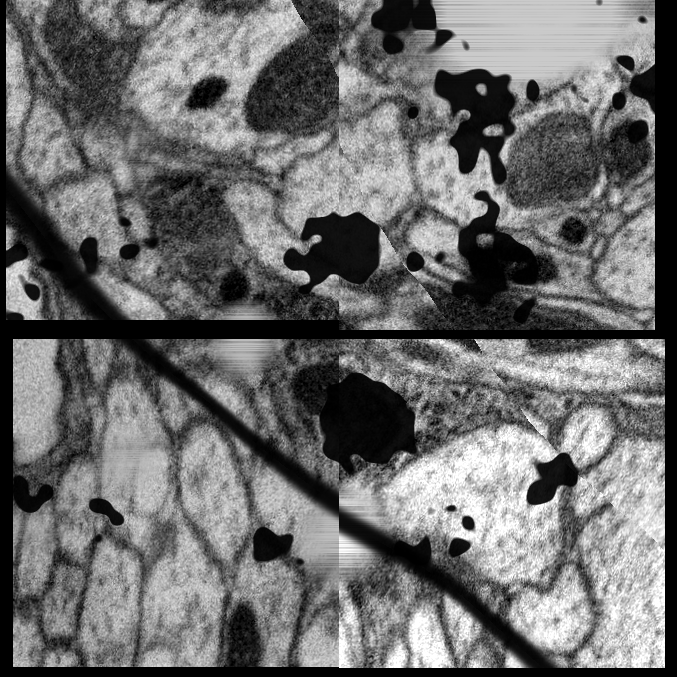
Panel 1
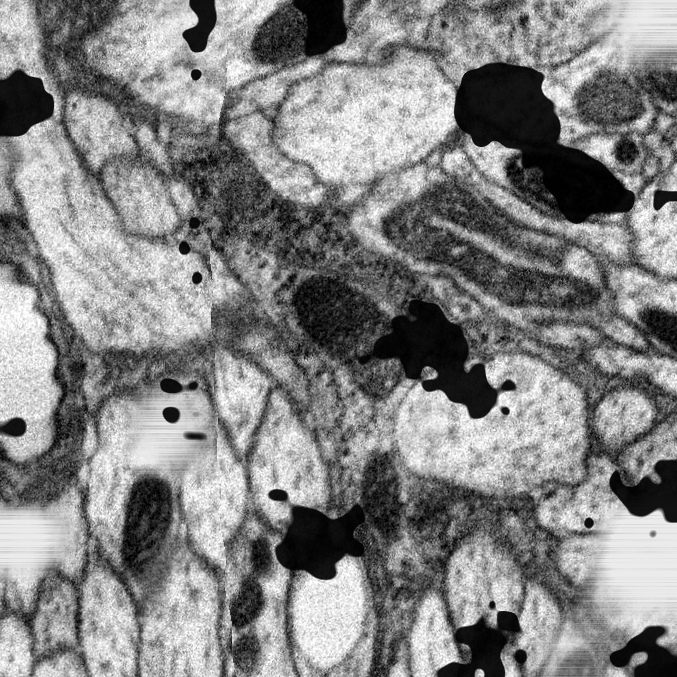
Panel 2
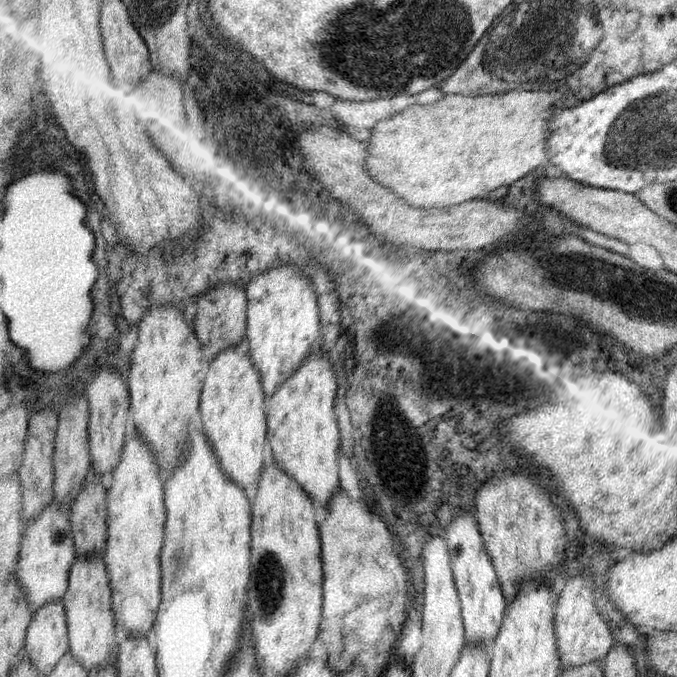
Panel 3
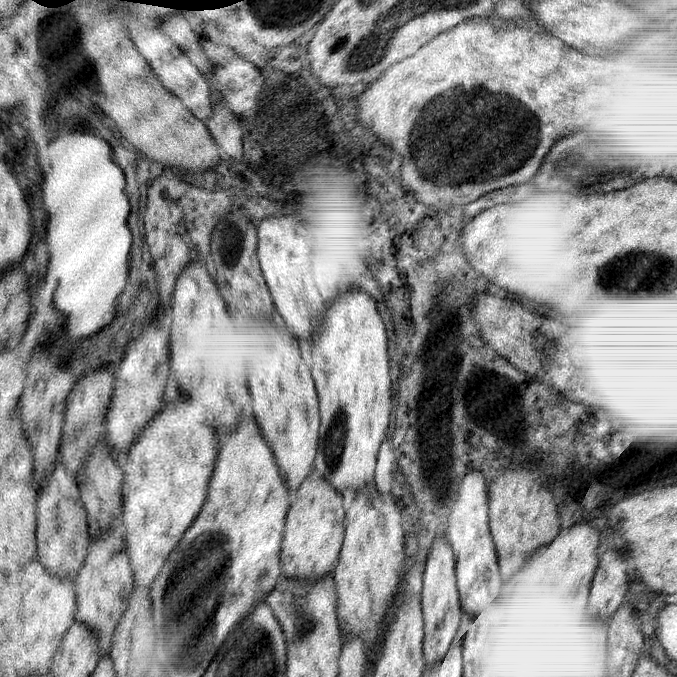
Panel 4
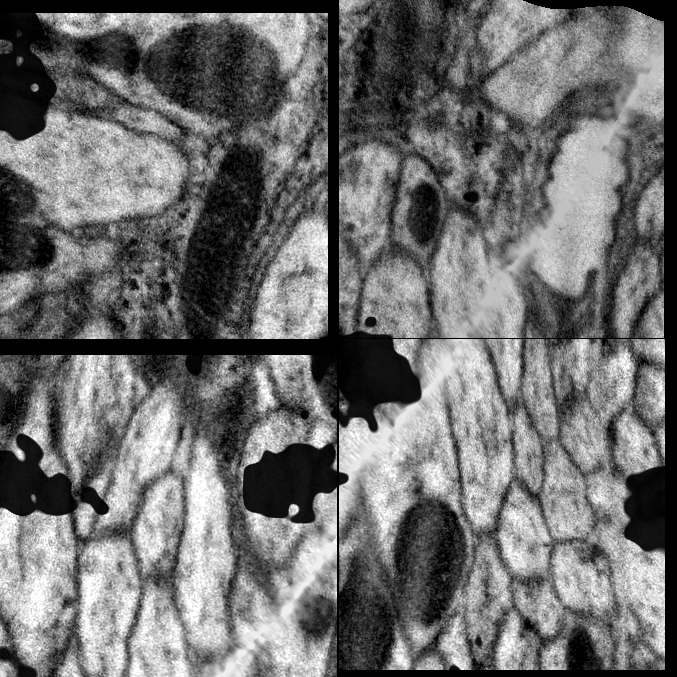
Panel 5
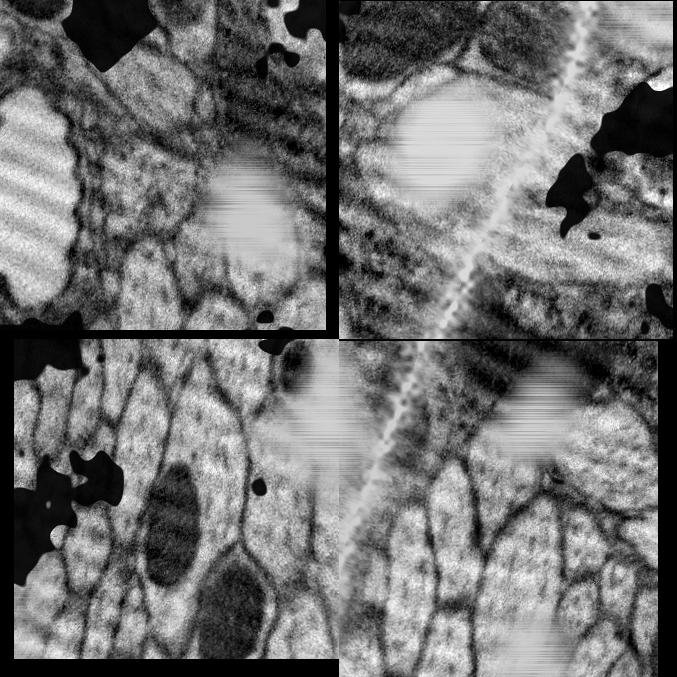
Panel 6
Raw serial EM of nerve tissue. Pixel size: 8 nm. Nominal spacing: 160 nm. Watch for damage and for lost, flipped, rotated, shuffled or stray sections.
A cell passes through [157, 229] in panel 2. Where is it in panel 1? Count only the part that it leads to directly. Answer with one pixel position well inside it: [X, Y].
[83, 210]

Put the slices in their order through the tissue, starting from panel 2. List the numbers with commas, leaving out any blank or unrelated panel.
2, 1, 3, 6, 4, 5

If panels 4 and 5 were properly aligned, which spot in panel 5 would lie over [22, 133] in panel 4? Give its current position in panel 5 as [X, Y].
[632, 175]

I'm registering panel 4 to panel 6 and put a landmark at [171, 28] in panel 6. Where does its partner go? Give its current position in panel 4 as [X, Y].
[216, 126]

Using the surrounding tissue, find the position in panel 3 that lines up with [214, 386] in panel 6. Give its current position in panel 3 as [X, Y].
[212, 401]

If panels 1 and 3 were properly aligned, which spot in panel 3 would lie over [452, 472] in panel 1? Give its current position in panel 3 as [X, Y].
[516, 436]

